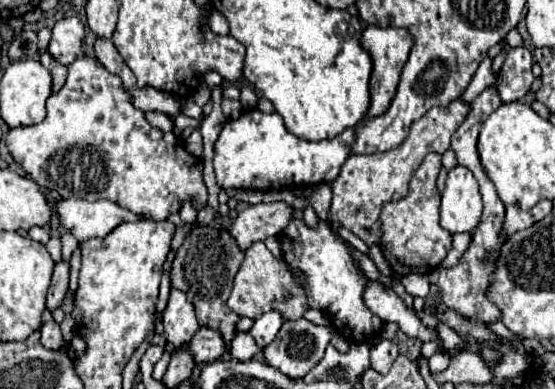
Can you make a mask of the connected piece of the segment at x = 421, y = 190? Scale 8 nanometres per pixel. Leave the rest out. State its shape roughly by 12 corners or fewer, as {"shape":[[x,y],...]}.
{"shape":[[440,156],[380,212],[380,248],[398,276],[430,274],[452,248],[440,222]]}

